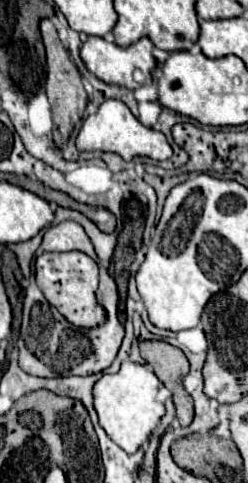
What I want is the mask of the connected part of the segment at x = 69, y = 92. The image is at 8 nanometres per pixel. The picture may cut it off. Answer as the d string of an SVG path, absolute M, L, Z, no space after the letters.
M49 18L41 20L41 36L43 36L43 44L47 50L47 82L45 82L45 92L51 104L51 112L53 112L53 122L55 122L55 132L61 136L61 140L67 140L69 134L73 132L77 120L81 120L83 112L85 112L85 104L87 104L87 94L85 88L81 84L81 74L77 70L77 66L71 62L67 50L63 48L59 36L57 36L57 28Z

